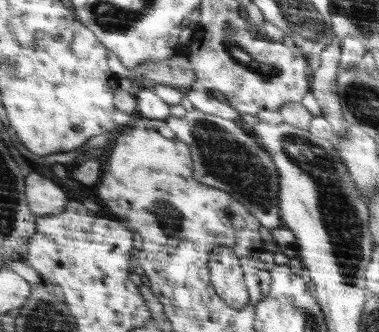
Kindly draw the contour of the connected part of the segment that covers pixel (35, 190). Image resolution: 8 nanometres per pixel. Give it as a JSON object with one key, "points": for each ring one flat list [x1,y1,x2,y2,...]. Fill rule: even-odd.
{"points":[[36,172,26,176,26,196,30,210,38,218,64,212,66,194,62,190,58,190,58,186,54,182,46,180]]}

